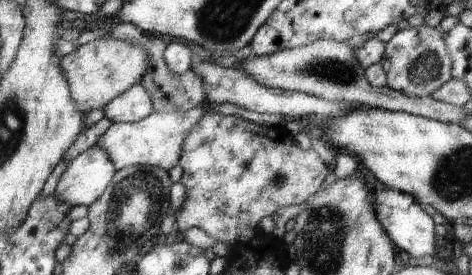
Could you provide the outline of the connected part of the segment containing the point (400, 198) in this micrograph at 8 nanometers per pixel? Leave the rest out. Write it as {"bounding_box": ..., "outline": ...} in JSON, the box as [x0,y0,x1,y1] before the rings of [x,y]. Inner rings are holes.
{"bounding_box":[375,188,437,257],"outline":[[[389,188],[383,189],[375,193],[375,208],[377,219],[388,232],[389,239],[392,239],[403,253],[408,253],[410,257],[425,257],[425,255],[435,257],[435,251],[437,251],[437,237],[433,229],[435,223],[423,211],[423,206],[417,203],[414,196]]]}

